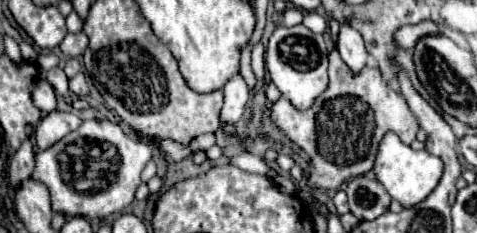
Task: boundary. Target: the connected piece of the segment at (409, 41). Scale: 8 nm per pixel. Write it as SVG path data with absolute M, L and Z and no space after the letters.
M422 21L416 25L406 25L396 31L396 45L402 49L414 49L418 39L426 35L440 35L440 27L434 21Z

